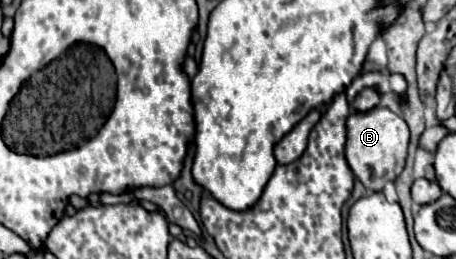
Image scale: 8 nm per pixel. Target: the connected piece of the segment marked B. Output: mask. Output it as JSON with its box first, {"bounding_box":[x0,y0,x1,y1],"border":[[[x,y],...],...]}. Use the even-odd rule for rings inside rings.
{"bounding_box":[345,107,409,191],"border":[[[373,107],[365,113],[351,113],[347,117],[347,143],[345,157],[355,177],[367,187],[367,191],[381,191],[387,181],[395,181],[405,167],[409,145],[409,129],[403,117],[387,107]]]}

